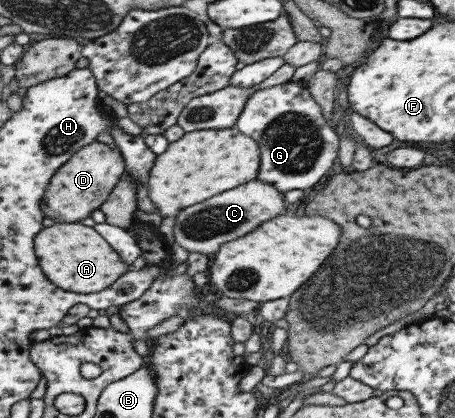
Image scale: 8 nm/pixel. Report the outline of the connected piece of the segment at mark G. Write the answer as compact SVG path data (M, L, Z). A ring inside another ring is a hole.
M289 80L254 90L233 125L258 144L259 167L255 180L272 184L282 194L288 190L310 190L322 176L327 176L338 154L338 135L322 116L320 105L314 101L306 84L306 80Z

